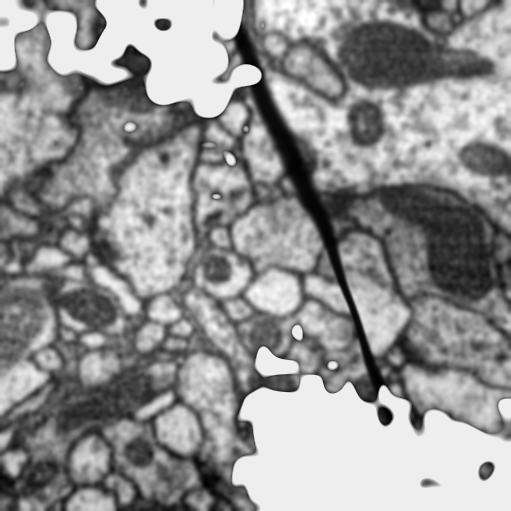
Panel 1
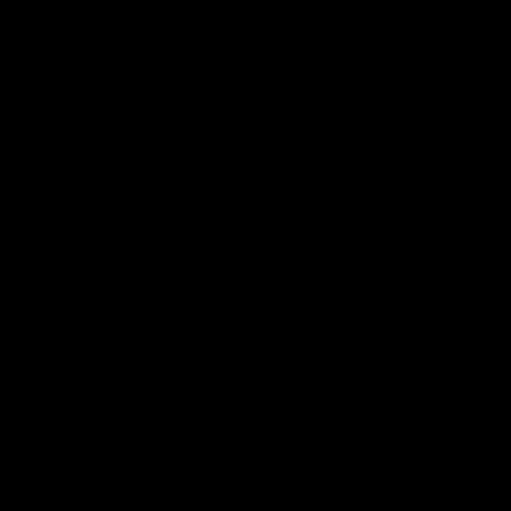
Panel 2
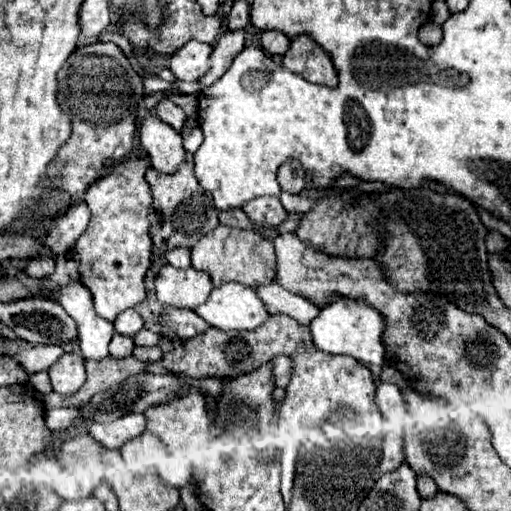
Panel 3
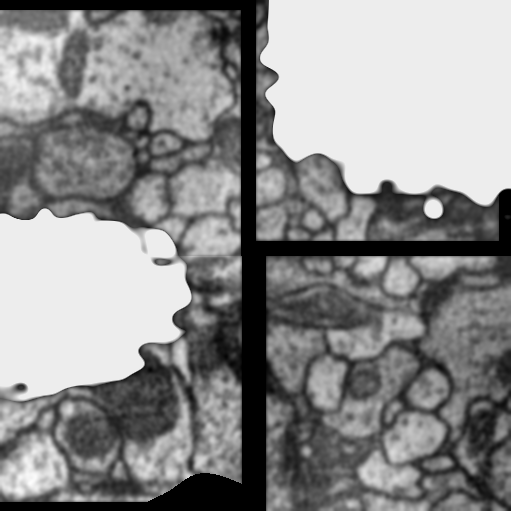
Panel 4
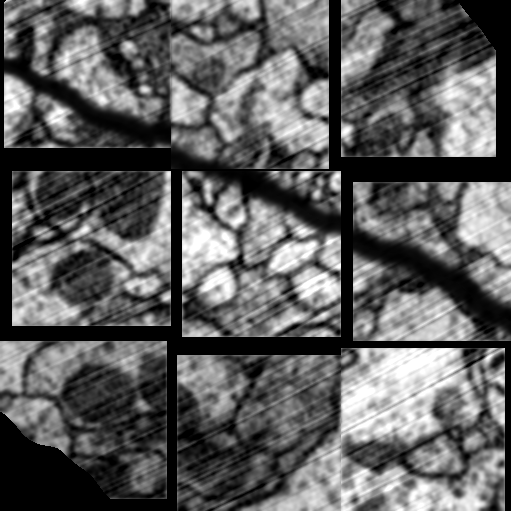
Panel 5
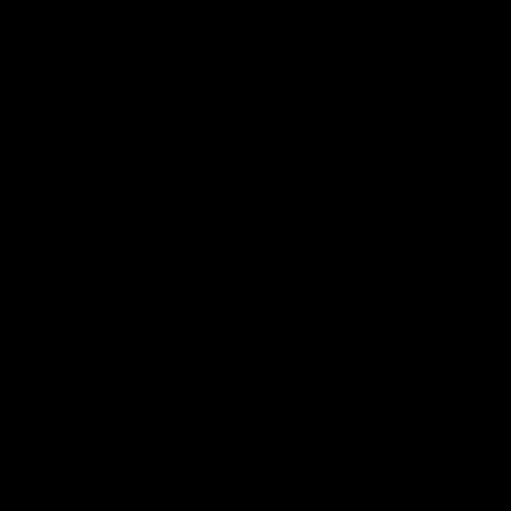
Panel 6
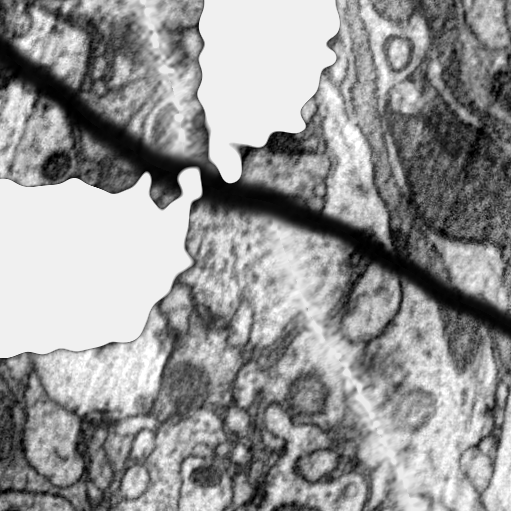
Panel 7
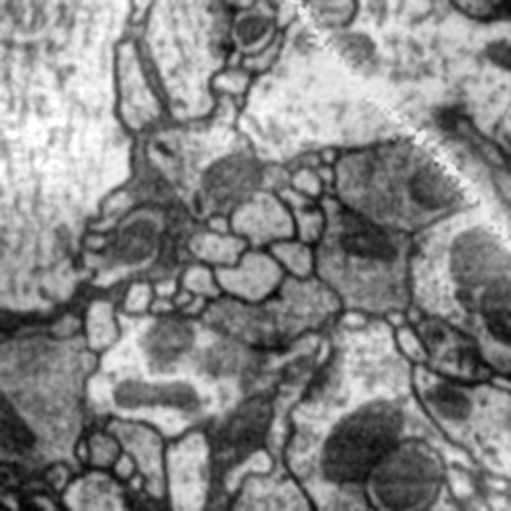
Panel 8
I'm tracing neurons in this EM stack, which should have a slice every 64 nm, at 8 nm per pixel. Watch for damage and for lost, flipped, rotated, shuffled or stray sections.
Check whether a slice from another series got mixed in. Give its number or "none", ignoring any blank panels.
7

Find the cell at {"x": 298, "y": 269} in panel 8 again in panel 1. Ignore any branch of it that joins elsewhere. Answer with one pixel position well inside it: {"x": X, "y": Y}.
{"x": 335, "y": 296}

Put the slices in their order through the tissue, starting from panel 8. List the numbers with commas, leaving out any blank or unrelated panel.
8, 5, 4, 3, 1

